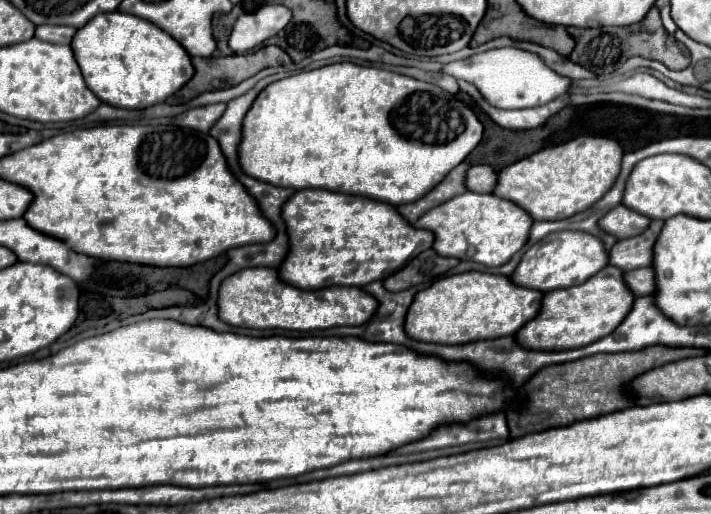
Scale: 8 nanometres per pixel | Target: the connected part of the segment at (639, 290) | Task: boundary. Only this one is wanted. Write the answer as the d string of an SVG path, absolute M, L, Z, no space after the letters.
M638 268L638 270L624 272L624 282L635 297L650 296L654 292L654 270Z

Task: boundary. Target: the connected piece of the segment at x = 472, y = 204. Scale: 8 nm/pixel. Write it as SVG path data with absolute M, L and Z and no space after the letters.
M464 192L420 216L412 226L430 230L434 234L434 250L440 256L458 260L472 260L488 268L506 264L528 240L532 218L514 202L498 198L494 194Z

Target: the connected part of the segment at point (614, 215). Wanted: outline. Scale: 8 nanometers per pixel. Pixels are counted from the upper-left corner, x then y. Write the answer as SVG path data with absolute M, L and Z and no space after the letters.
M622 204L612 208L612 212L606 214L604 218L600 218L600 230L616 236L618 240L642 234L648 228L648 224L650 224L650 220L646 216L632 212Z

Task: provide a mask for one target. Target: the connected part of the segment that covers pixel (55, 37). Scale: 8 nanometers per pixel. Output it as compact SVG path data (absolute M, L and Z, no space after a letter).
M36 26L36 38L52 44L70 44L74 36L74 28L70 26Z

